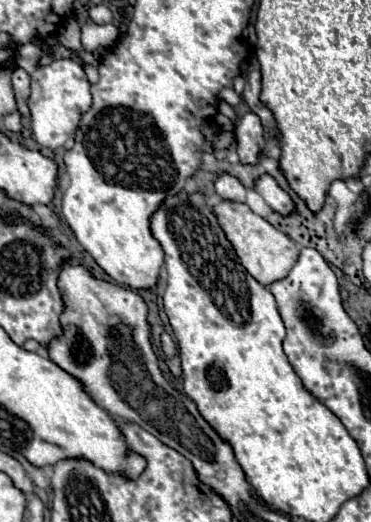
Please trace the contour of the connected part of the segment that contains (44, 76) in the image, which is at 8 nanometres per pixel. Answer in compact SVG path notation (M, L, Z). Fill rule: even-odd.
M34 43L22 45L16 55L16 65L26 69L28 75L32 77L32 95L28 99L28 107L32 113L32 131L34 139L48 149L58 149L66 145L70 137L76 133L76 125L80 123L82 113L86 113L92 105L90 97L90 83L86 79L86 73L80 63L68 61L68 59L58 59L52 61L46 67L36 67L40 59L40 47Z

